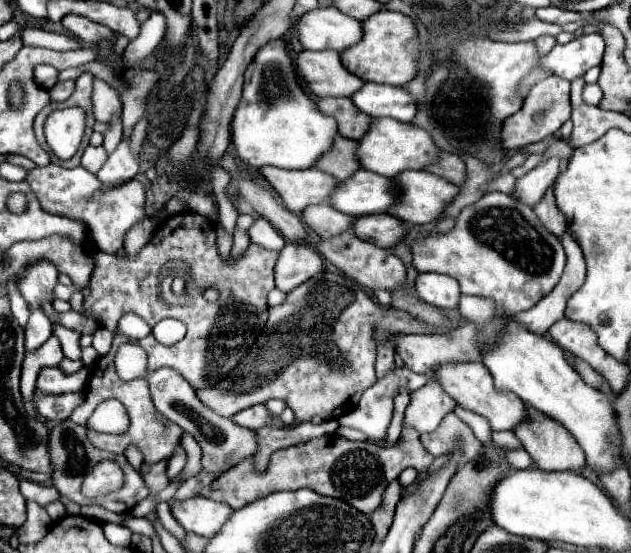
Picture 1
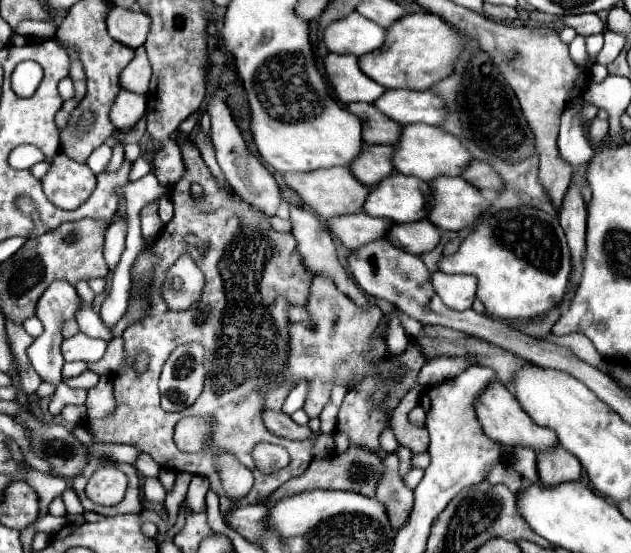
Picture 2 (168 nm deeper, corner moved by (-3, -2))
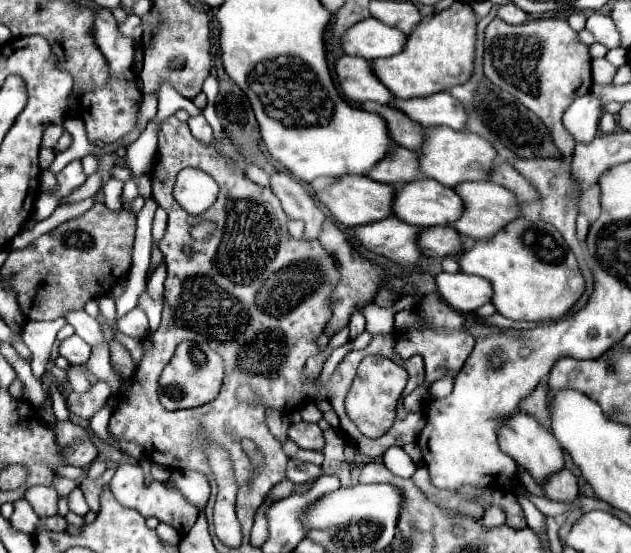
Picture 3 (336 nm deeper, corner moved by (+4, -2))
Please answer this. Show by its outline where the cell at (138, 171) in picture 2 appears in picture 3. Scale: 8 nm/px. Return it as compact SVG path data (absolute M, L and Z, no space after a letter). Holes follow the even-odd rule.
M110 178L104 186L102 186L102 192L104 192L104 204L112 210L112 212L118 212L122 206L120 206L120 194L122 194L122 182L120 180L114 180Z

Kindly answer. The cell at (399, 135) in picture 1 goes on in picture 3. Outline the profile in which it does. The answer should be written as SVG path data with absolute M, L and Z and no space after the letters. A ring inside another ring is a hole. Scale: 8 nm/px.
M430 128L426 130L426 142L422 146L422 172L426 178L434 178L440 184L450 188L462 182L474 180L488 180L494 164L498 162L498 154L494 146L472 132L458 132L452 128Z

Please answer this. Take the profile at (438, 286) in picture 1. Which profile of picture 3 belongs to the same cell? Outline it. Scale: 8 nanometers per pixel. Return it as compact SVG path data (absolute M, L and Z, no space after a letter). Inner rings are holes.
M442 272L436 276L436 286L442 300L464 314L474 312L476 308L488 304L492 298L490 280L464 272L458 274Z

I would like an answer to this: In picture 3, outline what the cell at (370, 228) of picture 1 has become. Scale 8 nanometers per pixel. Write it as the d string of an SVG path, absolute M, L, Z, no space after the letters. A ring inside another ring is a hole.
M442 226L442 228L428 228L420 234L420 248L424 256L446 258L446 256L462 254L464 244L462 244L462 236L454 228Z

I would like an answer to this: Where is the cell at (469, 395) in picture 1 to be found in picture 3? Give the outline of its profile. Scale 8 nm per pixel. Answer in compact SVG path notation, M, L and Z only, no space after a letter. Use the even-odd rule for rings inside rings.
M516 412L510 420L508 420L508 426L502 426L498 430L498 444L502 448L502 452L506 452L508 456L512 456L516 460L516 464L520 468L524 468L538 486L544 486L544 482L560 472L564 468L564 452L558 444L558 440L554 438L552 432L544 430L530 414L526 412Z

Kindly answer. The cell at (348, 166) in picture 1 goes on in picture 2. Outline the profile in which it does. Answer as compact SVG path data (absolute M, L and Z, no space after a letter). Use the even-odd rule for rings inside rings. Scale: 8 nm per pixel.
M363 144L361 152L349 164L351 174L365 186L377 184L381 178L393 172L393 166L389 164L389 152L393 152L393 146Z

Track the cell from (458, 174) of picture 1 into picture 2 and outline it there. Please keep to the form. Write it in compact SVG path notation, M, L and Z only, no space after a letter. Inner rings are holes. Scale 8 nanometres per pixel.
M471 160L463 174L463 180L467 180L469 184L473 184L475 188L483 190L483 188L491 188L491 190L501 190L501 178L497 176L497 172L487 164L487 162L479 162L479 160Z

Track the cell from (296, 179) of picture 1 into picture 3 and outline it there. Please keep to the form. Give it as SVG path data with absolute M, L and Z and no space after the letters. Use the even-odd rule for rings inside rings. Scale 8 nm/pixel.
M342 176L342 178L338 178L338 184L332 184L330 188L326 188L326 192L320 192L316 196L320 198L322 204L328 206L328 210L334 214L334 218L338 222L354 228L354 226L370 224L370 222L392 216L394 214L394 208L392 208L394 192L396 192L394 186L370 180L368 176Z

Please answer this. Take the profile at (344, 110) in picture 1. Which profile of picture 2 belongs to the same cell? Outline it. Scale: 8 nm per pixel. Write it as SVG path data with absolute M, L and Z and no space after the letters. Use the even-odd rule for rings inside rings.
M347 104L347 110L363 122L363 142L367 144L393 144L401 134L401 124L377 112L373 104Z

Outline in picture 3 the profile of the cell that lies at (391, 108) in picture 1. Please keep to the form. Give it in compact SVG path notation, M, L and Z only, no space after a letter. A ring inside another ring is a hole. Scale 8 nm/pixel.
M438 92L428 98L412 100L394 98L390 104L394 104L394 108L402 108L412 120L422 124L424 128L448 126L452 130L464 130L468 122L466 108L450 92Z

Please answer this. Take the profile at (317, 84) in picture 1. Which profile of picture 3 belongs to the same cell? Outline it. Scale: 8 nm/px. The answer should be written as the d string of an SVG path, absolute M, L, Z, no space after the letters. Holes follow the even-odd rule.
M342 56L336 62L336 76L344 96L352 102L374 100L380 104L390 104L390 100L394 98L372 72L372 62L366 58Z

